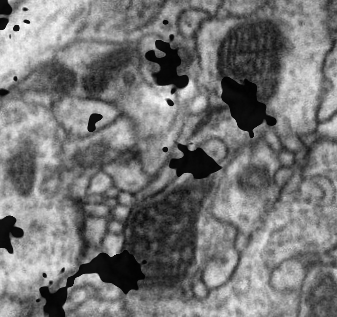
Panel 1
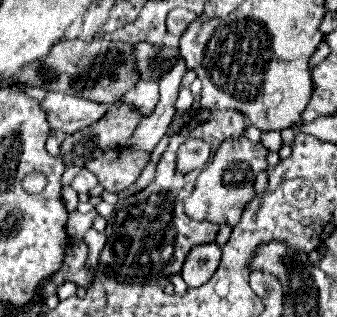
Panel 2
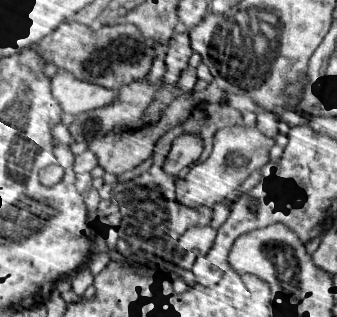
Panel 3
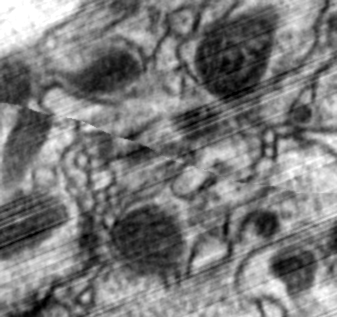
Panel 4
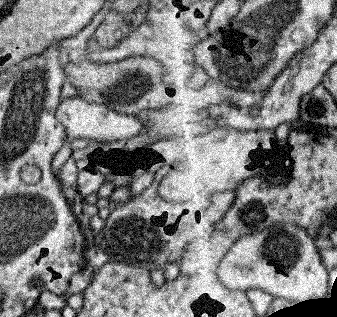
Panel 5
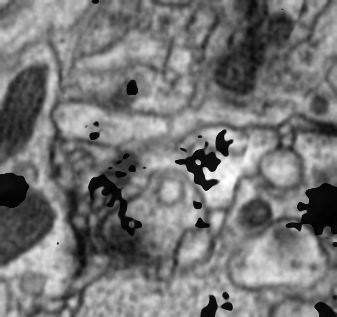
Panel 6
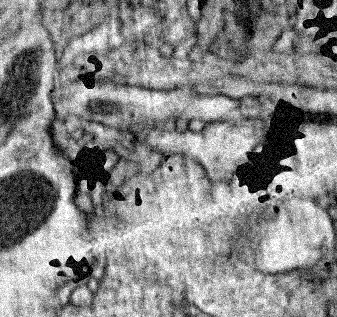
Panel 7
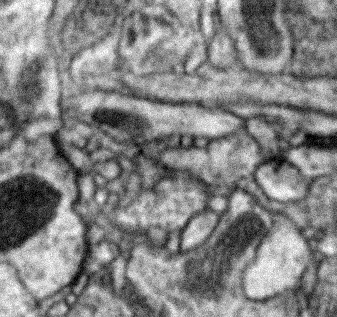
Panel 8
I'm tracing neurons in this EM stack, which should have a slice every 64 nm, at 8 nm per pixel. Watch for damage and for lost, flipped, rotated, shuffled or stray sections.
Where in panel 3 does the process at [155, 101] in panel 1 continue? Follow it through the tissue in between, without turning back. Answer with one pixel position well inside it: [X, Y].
[159, 70]

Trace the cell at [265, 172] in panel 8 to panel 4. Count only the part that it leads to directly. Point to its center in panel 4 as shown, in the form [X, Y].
[264, 168]

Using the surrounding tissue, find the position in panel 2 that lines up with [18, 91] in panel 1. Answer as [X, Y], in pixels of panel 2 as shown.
[3, 88]

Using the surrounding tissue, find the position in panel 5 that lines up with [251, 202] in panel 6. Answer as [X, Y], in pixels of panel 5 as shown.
[245, 204]

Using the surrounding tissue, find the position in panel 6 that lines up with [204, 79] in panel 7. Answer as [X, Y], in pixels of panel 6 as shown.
[207, 107]

